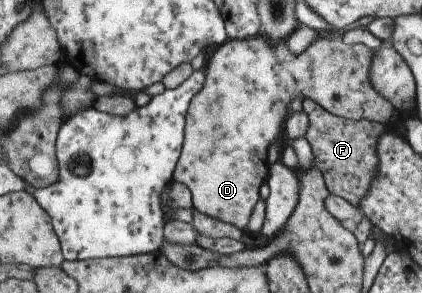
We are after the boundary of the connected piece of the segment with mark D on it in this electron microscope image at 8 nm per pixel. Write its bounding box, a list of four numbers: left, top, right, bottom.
[173,35,393,231]

